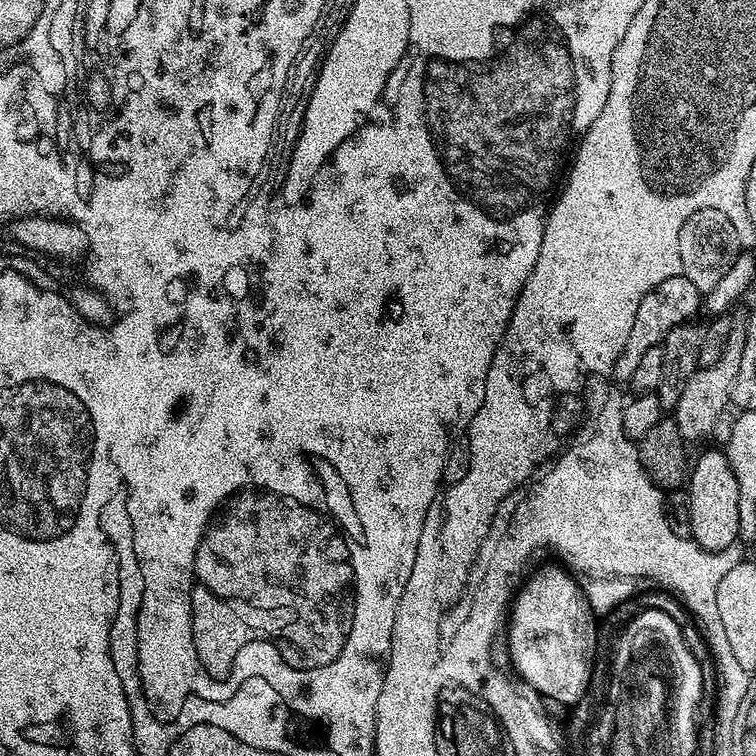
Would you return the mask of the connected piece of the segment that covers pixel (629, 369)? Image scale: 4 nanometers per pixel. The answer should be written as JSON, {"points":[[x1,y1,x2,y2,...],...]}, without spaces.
{"points":[[681,274,674,278,666,278,666,282,658,282,650,294,642,298,642,306,638,306,638,314,634,314,634,330,630,330,630,338,626,338,626,346,622,354,618,354,616,365,612,367,612,375,617,381,631,381,635,368,638,367,638,358,646,354,646,350,663,344,666,334,674,330,674,326,691,321,696,311,701,311,702,293]]}

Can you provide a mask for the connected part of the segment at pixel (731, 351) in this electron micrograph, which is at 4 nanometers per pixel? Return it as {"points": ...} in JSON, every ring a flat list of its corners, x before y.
{"points":[[735,326,728,336,728,342,722,350,720,358,714,364,697,368,685,380,682,390,679,392,678,402,672,409,672,419,678,426,680,436,686,442,711,435,715,422,729,407,731,403,729,394,733,388,734,379,738,375,744,346,743,327]]}

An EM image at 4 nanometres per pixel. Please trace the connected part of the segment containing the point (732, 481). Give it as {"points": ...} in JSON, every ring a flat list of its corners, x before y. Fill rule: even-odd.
{"points":[[723,451,704,452,697,460,695,457,686,480,686,491,690,502,691,539,708,552,731,549,732,543,738,540,738,483]]}

